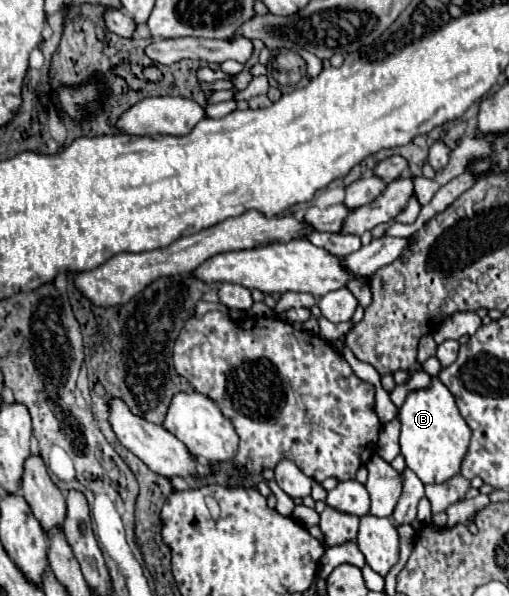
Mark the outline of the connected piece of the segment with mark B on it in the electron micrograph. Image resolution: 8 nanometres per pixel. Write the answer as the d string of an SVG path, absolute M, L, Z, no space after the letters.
M433 376L433 384L429 388L407 396L397 418L401 422L401 454L405 456L407 468L413 470L423 484L447 482L459 474L461 462L469 450L471 428L459 414L453 394L437 376Z

